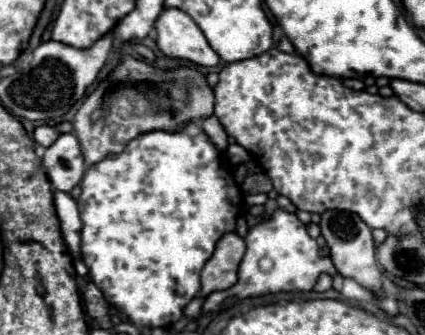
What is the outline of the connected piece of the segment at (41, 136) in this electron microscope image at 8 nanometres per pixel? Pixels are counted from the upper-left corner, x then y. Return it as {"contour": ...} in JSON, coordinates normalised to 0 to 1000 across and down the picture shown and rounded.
{"contour":[[[144,364],[144,370],[129,370],[129,376],[96,376],[78,394],[78,412],[82,424],[92,424],[96,436],[120,436],[144,400],[153,394],[172,394],[172,370],[167,364]]]}

